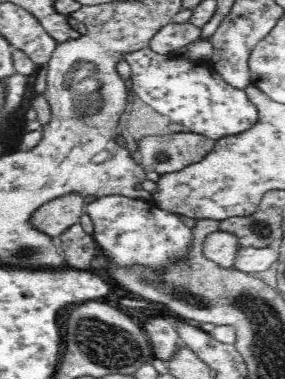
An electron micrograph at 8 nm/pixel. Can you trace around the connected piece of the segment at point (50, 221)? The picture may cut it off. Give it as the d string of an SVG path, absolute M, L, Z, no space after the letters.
M69 193L41 205L30 217L30 224L50 237L59 236L71 225L79 223L85 213L84 196Z

